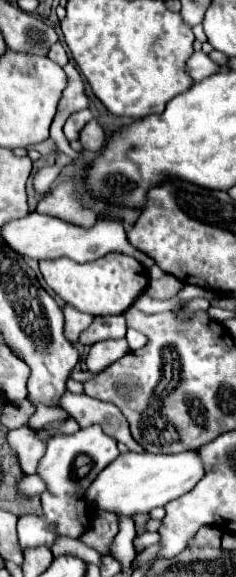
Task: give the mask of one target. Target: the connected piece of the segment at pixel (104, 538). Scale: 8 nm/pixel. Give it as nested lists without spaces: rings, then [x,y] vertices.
[[[101,511],[97,515],[97,525],[89,527],[85,535],[79,537],[79,541],[83,541],[85,545],[99,551],[101,555],[109,555],[109,547],[113,543],[113,539],[117,535],[117,515]]]

